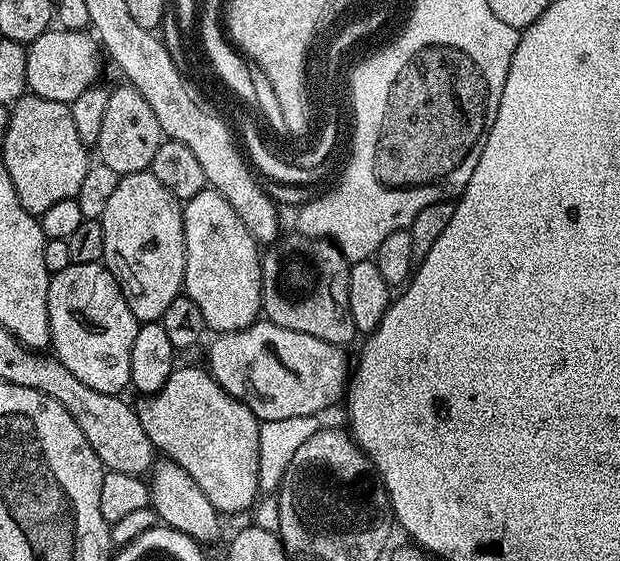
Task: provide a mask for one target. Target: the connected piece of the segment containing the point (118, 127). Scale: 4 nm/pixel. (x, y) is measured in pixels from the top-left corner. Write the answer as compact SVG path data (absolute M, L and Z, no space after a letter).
M121 84L118 90L109 90L107 112L103 115L102 126L99 127L95 154L101 157L102 164L113 176L149 170L162 140L161 125L159 120L155 120L155 112L151 112L151 104L143 100L134 86Z

